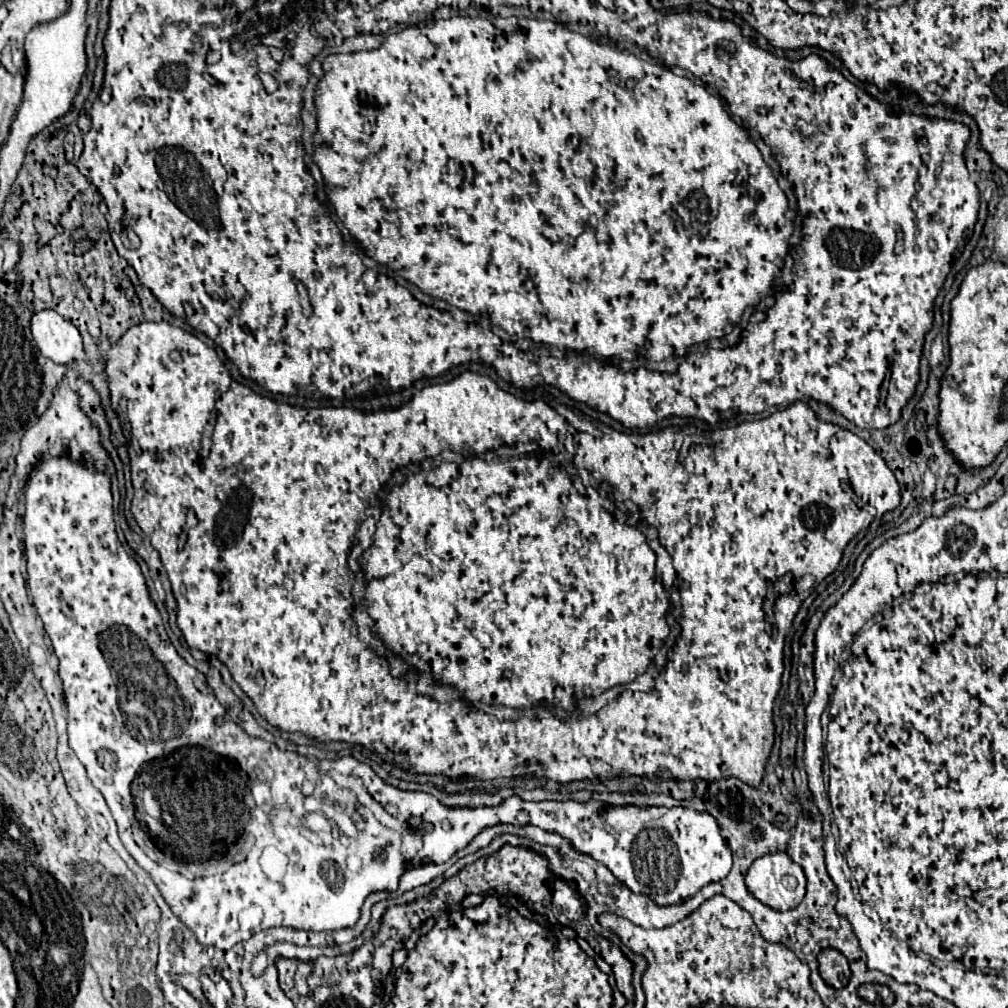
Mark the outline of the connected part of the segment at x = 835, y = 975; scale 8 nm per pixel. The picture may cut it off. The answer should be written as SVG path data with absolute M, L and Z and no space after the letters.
M822 949L818 953L818 965L820 965L820 977L834 989L840 989L850 981L850 967L840 951Z

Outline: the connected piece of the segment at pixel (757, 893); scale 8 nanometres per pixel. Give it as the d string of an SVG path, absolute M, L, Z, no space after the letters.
M776 851L776 853L766 853L764 857L758 857L750 865L750 869L746 873L746 887L764 905L768 905L776 911L788 911L788 909L794 909L804 899L806 875L804 875L802 867L798 863L794 863L784 851Z

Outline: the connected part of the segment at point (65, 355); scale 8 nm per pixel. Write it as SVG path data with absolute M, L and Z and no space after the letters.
M52 309L36 311L30 317L30 331L38 351L54 363L72 363L84 355L78 329Z

